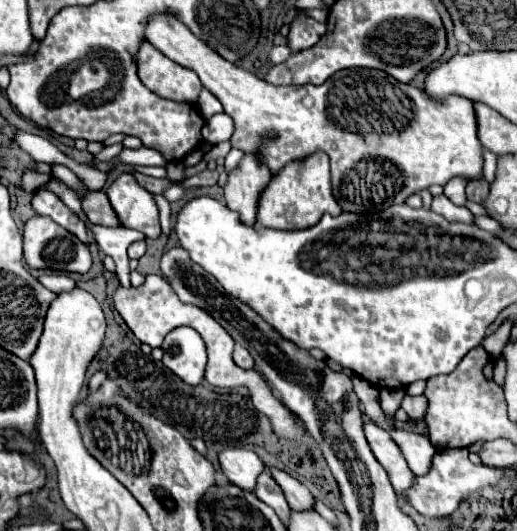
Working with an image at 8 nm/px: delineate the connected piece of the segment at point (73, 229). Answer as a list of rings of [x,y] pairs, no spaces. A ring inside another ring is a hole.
[[[41,189],[33,195],[31,207],[37,215],[47,215],[51,217],[55,223],[59,223],[63,229],[67,229],[69,233],[73,233],[77,239],[81,239],[83,243],[87,243],[87,225],[85,221],[73,213],[53,191]]]

